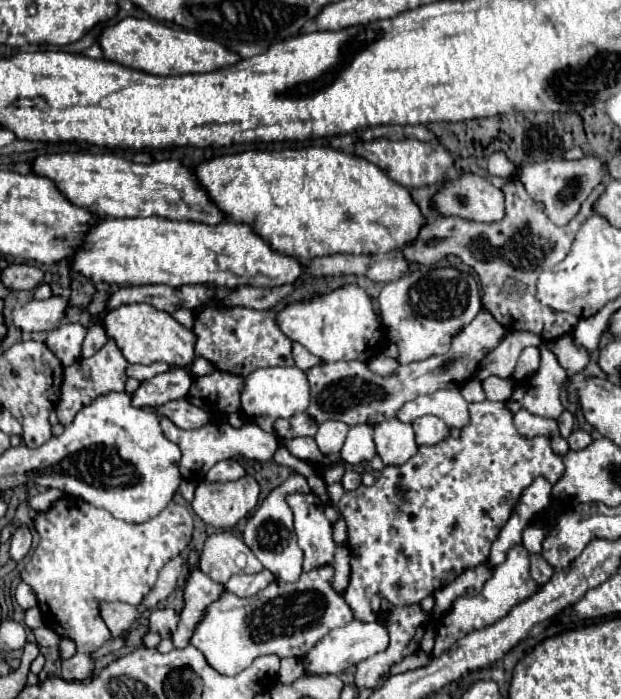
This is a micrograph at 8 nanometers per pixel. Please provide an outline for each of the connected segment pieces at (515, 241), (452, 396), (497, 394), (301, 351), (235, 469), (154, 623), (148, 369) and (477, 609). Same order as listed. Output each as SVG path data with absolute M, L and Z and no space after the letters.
M517 176L509 178L501 192L505 194L505 218L501 218L501 222L485 224L485 230L481 232L481 222L457 216L441 216L421 226L417 242L413 242L413 246L405 246L405 250L399 250L399 256L403 256L407 262L419 262L425 266L433 266L449 254L461 258L479 274L483 288L483 306L493 314L497 322L501 322L501 326L505 326L507 330L531 330L539 334L543 342L553 342L553 338L571 332L579 318L571 312L553 312L541 302L537 302L535 284L543 270L553 268L567 256L575 232L585 222L585 218L591 216L593 210L587 202L569 224L555 226L547 218L545 210L541 210L541 204L533 202L533 198L521 186L521 180Z
M437 390L433 394L415 398L399 410L397 418L401 422L411 424L413 420L417 420L419 416L425 416L425 414L439 416L449 428L461 430L463 426L469 424L467 402L459 394L459 390Z
M497 376L485 378L485 380L481 382L481 386L483 386L485 396L487 396L489 400L497 400L497 402L509 400L509 396L511 396L511 392L513 392L513 380L511 380L511 378L497 378Z
M293 344L293 360L295 360L295 366L297 368L301 368L301 370L309 370L309 368L313 368L313 366L317 366L317 364L323 364L321 362L321 358L317 358L317 356L313 356L309 350L305 350L301 344Z
M223 460L217 462L205 476L205 480L209 482L229 482L229 480L237 480L245 476L245 468L237 462L237 460Z
M165 608L165 610L153 610L151 612L151 618L149 618L149 626L151 626L151 632L159 632L163 638L165 636L171 636L177 628L177 622L179 622L179 614Z
M155 362L155 364L149 364L149 366L131 364L131 366L127 368L127 376L137 378L139 382L143 382L143 380L149 380L149 378L153 378L153 376L157 376L157 374L161 374L161 372L167 372L167 370L171 370L171 366L167 366L165 362Z
M519 544L519 546L513 546L509 552L507 552L507 560L501 564L501 566L495 566L493 570L493 576L485 582L481 594L477 596L465 596L465 598L457 598L453 608L459 608L459 614L455 620L451 620L451 614L443 616L437 624L437 636L435 636L435 648L433 648L433 658L441 656L445 650L449 650L449 646L453 646L457 642L457 638L473 632L473 630L481 630L485 626L491 626L495 624L497 620L501 620L505 614L509 614L509 610L523 602L527 596L535 594L537 592L537 584L535 580L531 578L529 574L529 554L527 550Z

